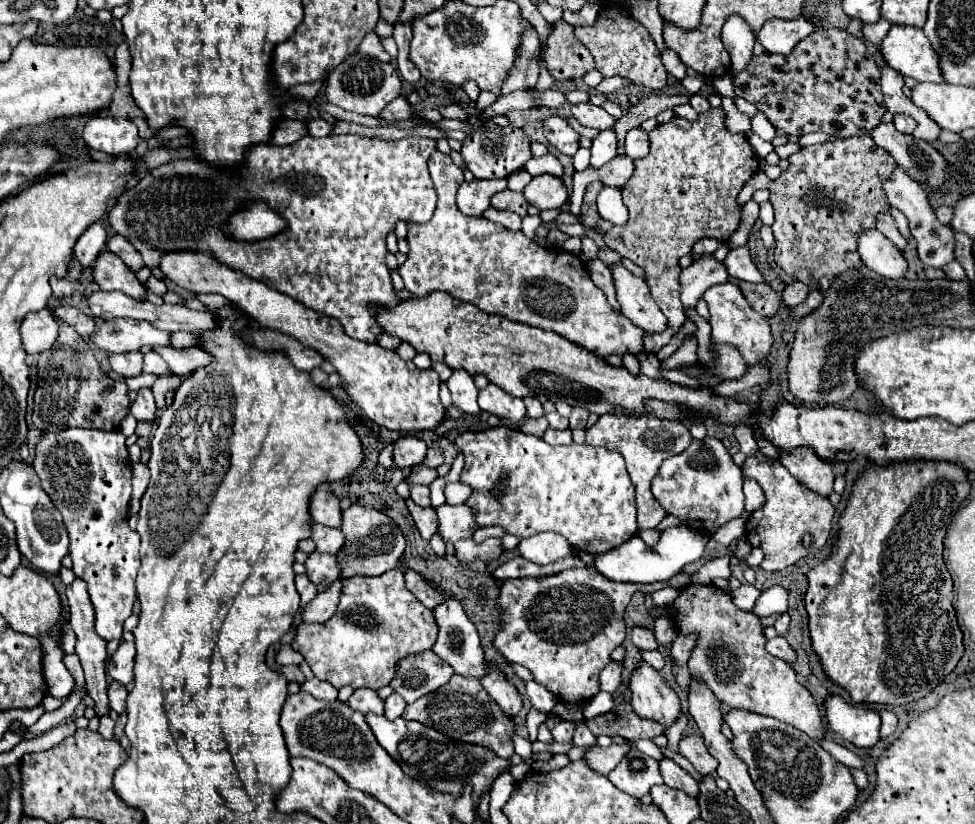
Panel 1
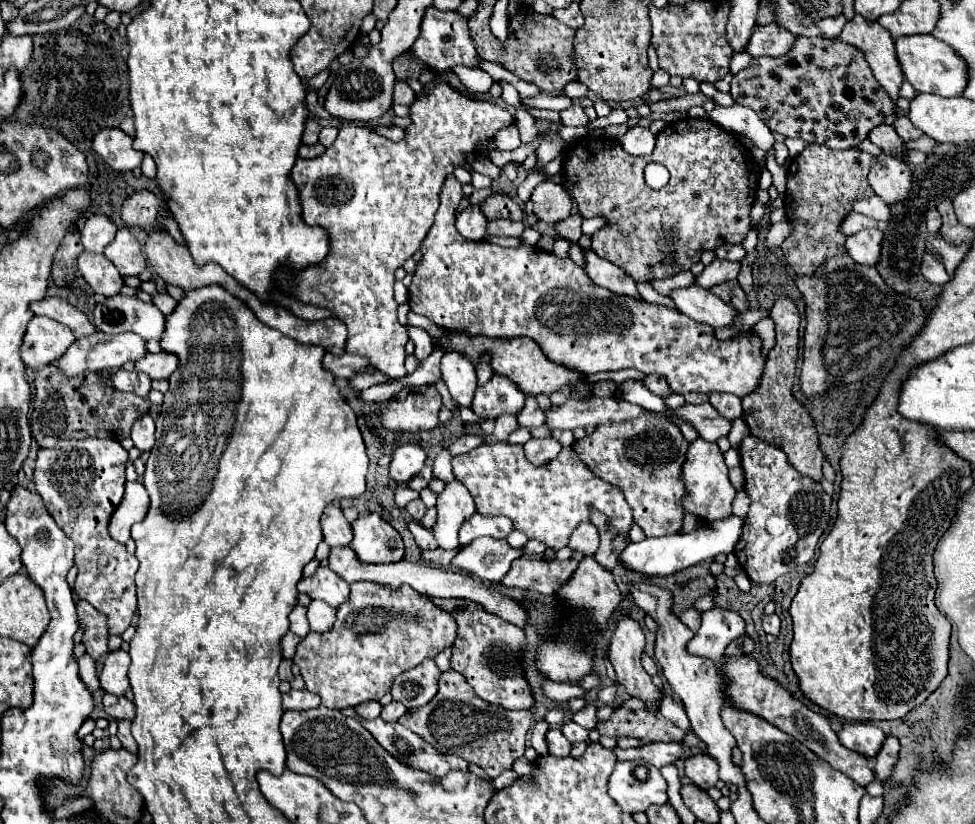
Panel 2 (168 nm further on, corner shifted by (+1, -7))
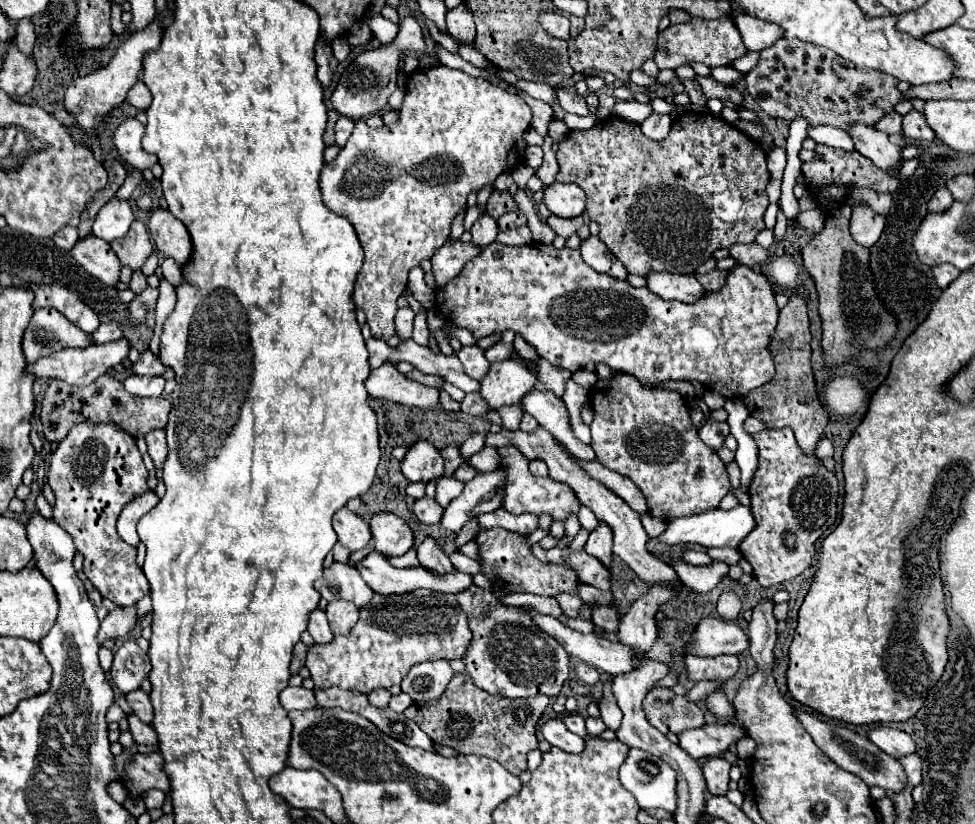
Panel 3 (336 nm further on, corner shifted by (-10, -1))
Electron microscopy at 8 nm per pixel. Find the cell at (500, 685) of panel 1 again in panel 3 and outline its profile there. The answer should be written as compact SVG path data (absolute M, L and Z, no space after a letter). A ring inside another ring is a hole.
M472 586L460 592L458 604L468 614L472 630L472 640L462 660L466 674L478 688L504 698L528 698L538 694L556 698L560 694L562 684L570 676L570 664L568 654L552 636L540 632L528 616L520 614L514 606L504 606L484 588Z

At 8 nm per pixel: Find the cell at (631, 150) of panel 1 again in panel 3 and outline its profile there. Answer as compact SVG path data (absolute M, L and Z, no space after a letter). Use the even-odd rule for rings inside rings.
M650 114L642 124L642 134L648 136L650 140L664 140L670 132L672 118L668 114Z

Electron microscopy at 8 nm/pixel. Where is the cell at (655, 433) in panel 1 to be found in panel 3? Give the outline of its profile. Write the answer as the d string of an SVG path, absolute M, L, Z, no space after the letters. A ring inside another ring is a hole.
M616 374L612 380L598 380L590 388L594 422L592 428L592 448L596 460L630 478L638 490L644 494L650 516L670 522L682 516L694 516L718 508L720 500L730 492L730 482L726 476L726 466L714 450L710 450L698 436L698 430L692 426L688 416L688 406L684 398L676 392L642 388L642 384L630 374Z

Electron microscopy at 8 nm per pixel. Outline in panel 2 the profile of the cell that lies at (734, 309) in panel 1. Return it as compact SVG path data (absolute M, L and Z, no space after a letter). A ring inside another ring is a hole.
M687 286L669 292L675 308L689 318L709 324L713 328L723 328L733 322L737 312L725 304L721 298L711 294L709 290L701 290L701 286Z

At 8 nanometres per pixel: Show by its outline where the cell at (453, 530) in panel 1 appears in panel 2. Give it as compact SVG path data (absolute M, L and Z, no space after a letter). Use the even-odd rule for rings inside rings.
M475 512L471 518L467 518L461 528L459 528L459 544L467 546L469 542L473 542L475 538L481 536L489 536L489 538L497 538L503 540L507 538L509 532L513 532L513 522L509 518L503 516L483 516L479 512Z

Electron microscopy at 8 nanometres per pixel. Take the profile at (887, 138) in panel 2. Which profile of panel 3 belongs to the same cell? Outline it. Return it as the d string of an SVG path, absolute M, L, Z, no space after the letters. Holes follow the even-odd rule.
M892 110L892 112L890 112L888 116L884 116L874 128L880 130L880 132L886 132L886 134L890 134L890 136L902 134L902 116Z

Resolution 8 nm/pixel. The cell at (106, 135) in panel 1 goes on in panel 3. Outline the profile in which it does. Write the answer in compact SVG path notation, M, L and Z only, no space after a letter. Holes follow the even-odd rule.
M128 118L126 122L122 122L112 136L120 158L138 170L152 168L158 162L154 154L148 154L142 148L142 144L140 144L142 136L144 136L144 126L136 118Z

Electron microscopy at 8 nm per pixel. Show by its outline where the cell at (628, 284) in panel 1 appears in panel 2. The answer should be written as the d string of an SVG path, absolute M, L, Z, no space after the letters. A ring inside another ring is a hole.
M593 250L585 252L583 270L597 286L605 286L607 290L611 290L615 294L627 294L627 296L639 298L635 280L629 278L621 268L617 268L609 260L603 260L601 256L593 254Z

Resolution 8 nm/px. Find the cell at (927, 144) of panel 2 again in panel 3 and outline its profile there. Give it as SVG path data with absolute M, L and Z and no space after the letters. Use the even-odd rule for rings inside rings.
M830 126L808 128L808 136L814 138L814 142L822 142L826 146L854 150L854 140L850 136L846 136L842 130L836 130L836 128L830 128Z

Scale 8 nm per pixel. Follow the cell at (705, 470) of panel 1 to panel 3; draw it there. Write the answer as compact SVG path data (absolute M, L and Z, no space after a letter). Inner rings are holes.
M710 420L710 422L704 424L704 428L698 434L700 434L704 444L708 444L712 450L718 450L720 446L724 446L724 440L726 440L728 432L730 432L728 422L714 422L714 420Z

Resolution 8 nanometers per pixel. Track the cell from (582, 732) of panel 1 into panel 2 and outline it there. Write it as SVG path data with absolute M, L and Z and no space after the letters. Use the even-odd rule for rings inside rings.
M567 722L561 726L563 736L573 744L573 742L585 742L589 738L589 730L585 730L583 726L575 724L575 722Z

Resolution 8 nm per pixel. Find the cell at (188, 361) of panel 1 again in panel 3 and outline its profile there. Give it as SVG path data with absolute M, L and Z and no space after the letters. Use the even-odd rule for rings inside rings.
M146 350L140 354L140 360L132 366L134 374L164 374L168 370L168 366L162 364L160 356L156 356L152 350Z

